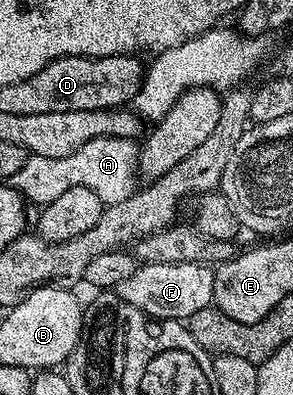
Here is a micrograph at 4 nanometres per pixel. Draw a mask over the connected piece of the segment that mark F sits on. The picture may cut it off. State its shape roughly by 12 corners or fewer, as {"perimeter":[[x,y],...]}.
{"perimeter":[[144,263],[118,289],[154,319],[212,306],[206,264]]}

